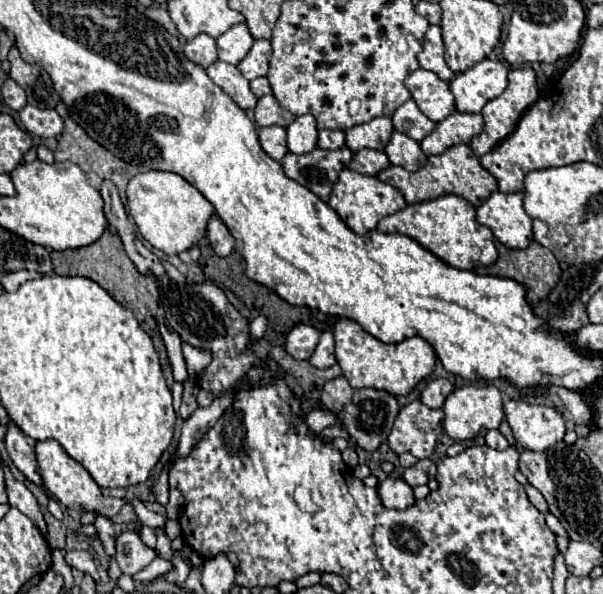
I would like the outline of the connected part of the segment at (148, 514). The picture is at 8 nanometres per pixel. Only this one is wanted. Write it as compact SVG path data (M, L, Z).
M134 499L134 501L132 501L132 505L134 505L134 509L136 509L136 513L138 513L138 517L140 517L140 521L142 521L143 525L152 529L164 528L166 520L162 515L146 509L146 505L144 505L144 503L140 503L138 499Z

